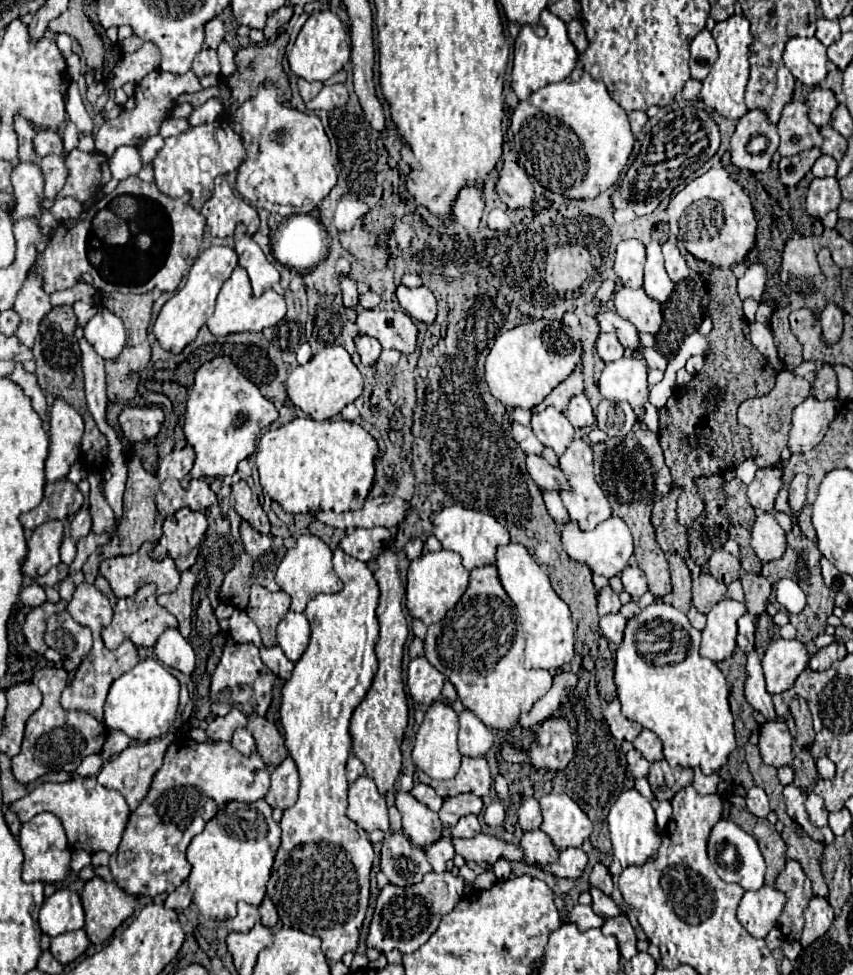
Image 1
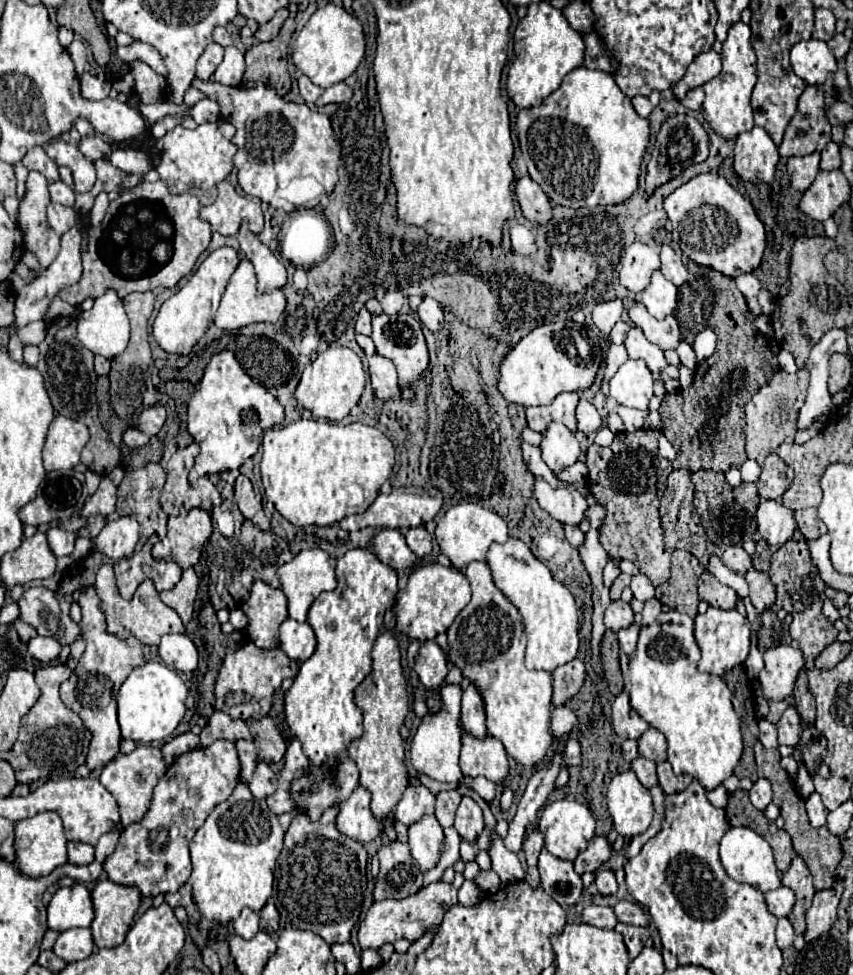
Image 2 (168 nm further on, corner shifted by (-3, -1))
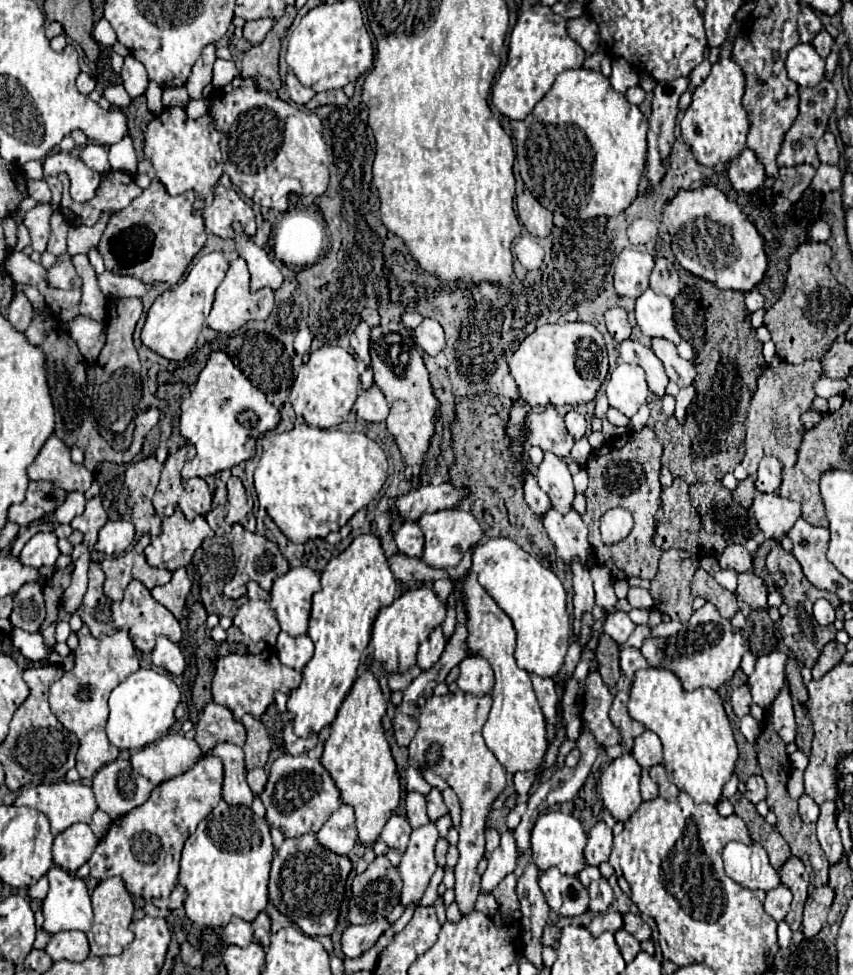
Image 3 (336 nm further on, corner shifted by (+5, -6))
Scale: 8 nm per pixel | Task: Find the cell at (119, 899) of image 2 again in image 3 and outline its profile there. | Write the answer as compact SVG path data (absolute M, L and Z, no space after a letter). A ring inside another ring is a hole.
M108 878L108 880L100 882L92 890L90 896L92 896L92 906L94 906L94 922L88 932L90 952L94 956L120 954L134 940L134 934L128 930L128 926L132 922L132 914L134 914L134 904L132 904L130 894L126 892L126 886L118 878Z

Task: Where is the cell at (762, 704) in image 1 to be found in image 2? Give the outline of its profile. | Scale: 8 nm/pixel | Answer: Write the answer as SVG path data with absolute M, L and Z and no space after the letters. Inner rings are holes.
M762 719L760 721L760 735L758 735L760 743L766 747L766 749L776 749L778 747L778 739L776 739L776 725L772 725L770 721Z

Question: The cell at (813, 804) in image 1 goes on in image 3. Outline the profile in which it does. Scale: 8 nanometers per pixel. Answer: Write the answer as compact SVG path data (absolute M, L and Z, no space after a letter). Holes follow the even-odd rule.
M806 794L798 802L800 802L800 816L802 816L802 820L806 824L816 822L818 820L818 806L816 806L816 802L810 796L806 796Z

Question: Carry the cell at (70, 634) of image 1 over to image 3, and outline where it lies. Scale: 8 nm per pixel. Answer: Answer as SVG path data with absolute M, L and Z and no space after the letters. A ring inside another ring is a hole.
M28 582L14 594L14 610L10 614L10 622L14 628L22 628L26 632L40 632L40 626L46 618L42 584Z

